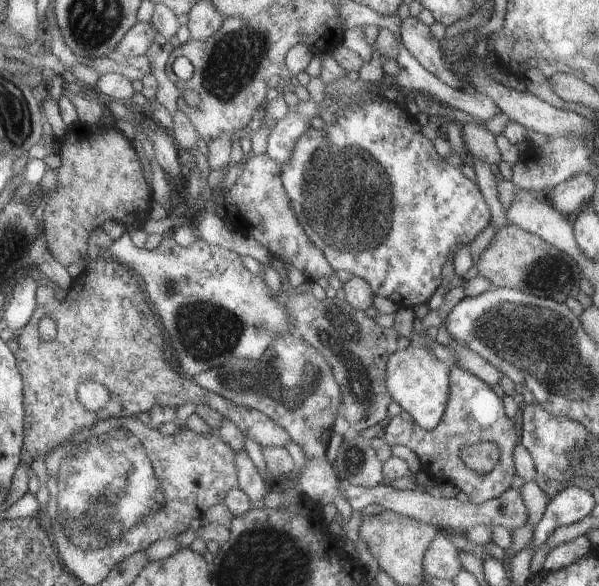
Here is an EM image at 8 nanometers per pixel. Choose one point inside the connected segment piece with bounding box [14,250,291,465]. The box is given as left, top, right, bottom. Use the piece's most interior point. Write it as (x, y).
(107, 331)

